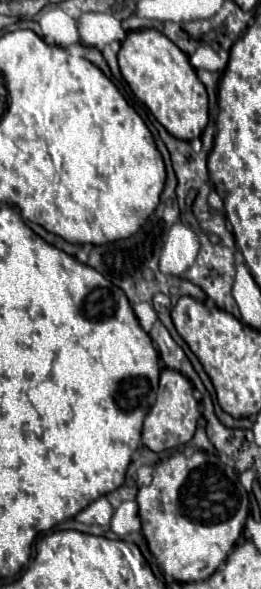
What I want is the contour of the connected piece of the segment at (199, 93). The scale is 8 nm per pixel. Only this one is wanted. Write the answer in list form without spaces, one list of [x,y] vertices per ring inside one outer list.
[[[158,30],[128,32],[118,52],[118,64],[134,96],[174,136],[184,140],[200,138],[208,124],[208,96],[186,54]]]

